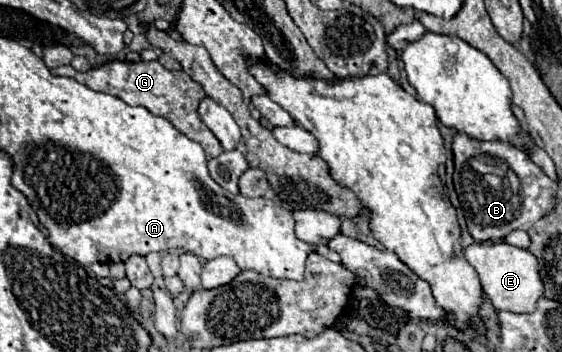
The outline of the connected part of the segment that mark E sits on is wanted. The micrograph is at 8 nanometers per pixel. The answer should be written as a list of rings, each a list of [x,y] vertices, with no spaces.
[[[494,242],[490,246],[472,244],[464,250],[464,256],[478,272],[480,284],[496,310],[508,310],[514,314],[536,310],[538,298],[544,294],[544,284],[538,274],[538,262],[534,254],[504,242]]]

